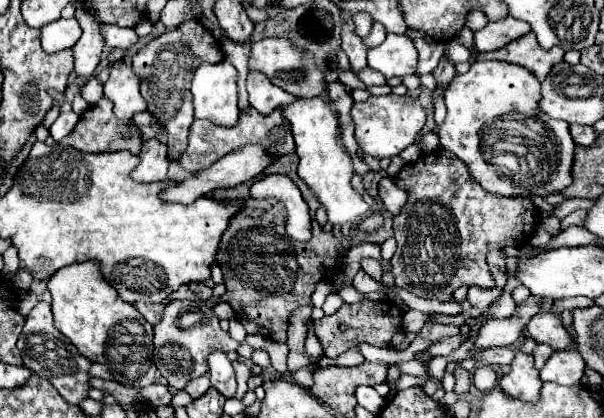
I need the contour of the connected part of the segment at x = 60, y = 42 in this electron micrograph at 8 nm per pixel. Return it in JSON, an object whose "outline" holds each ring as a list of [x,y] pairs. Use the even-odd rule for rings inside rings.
{"outline":[[[75,17],[57,19],[41,29],[41,45],[47,53],[71,49],[81,37],[81,27]]]}

